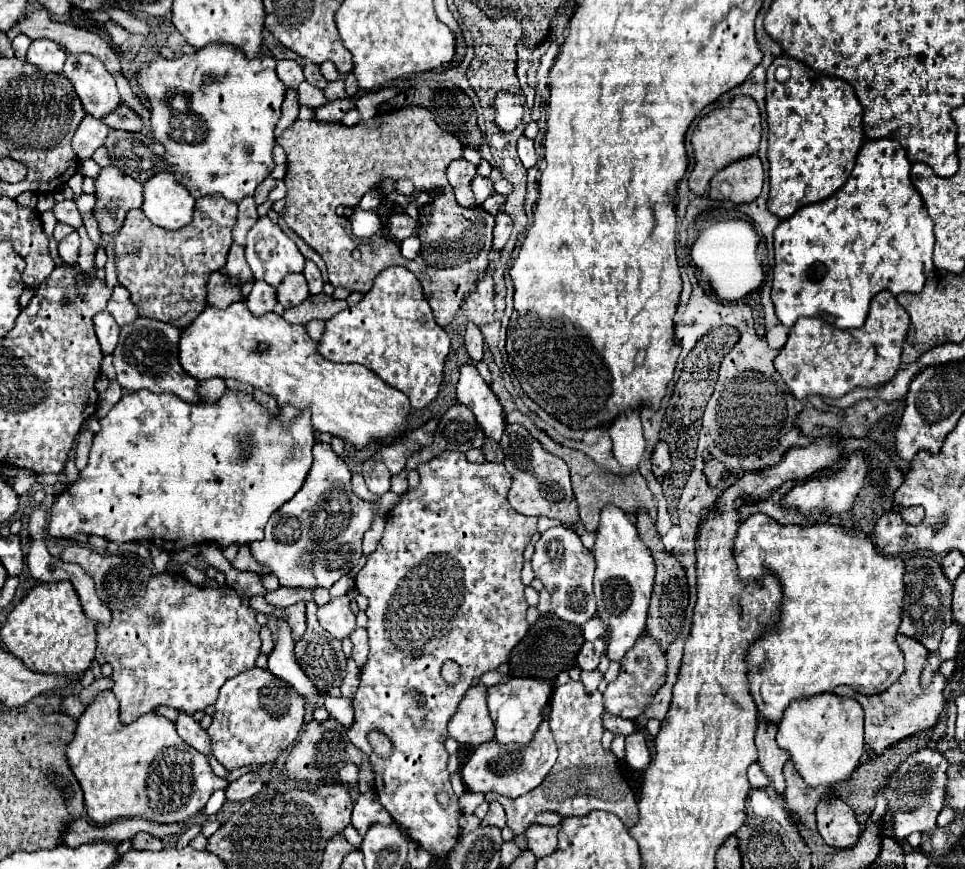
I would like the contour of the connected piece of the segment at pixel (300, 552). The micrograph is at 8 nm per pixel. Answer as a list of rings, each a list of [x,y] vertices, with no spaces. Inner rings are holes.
[[[316,443],[314,445],[314,461],[306,475],[306,481],[300,487],[300,491],[296,493],[296,497],[292,497],[292,501],[288,501],[288,505],[282,505],[276,511],[276,525],[270,525],[272,535],[266,535],[262,541],[254,541],[248,547],[250,547],[256,563],[268,567],[278,577],[282,587],[290,587],[290,589],[326,587],[326,589],[330,589],[342,575],[350,573],[350,569],[354,565],[358,565],[358,559],[362,555],[364,531],[370,529],[370,525],[374,523],[374,519],[378,515],[384,517],[398,503],[400,503],[400,495],[392,493],[392,491],[384,493],[378,503],[370,503],[370,501],[356,497],[350,487],[350,471],[348,471],[346,463],[332,451],[330,443]]]

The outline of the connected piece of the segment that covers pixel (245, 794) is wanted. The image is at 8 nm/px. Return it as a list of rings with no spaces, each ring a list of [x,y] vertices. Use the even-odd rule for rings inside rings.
[[[246,773],[242,775],[240,779],[232,781],[228,787],[226,787],[226,799],[228,801],[244,801],[256,793],[260,793],[264,787],[260,775],[256,773]]]

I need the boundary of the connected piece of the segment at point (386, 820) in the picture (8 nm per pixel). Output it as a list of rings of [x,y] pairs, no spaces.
[[[362,793],[352,811],[352,825],[358,829],[360,835],[366,835],[374,823],[390,825],[394,819],[390,813],[380,805],[376,793]]]

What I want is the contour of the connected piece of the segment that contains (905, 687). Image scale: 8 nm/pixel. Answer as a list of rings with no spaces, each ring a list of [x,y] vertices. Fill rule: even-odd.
[[[898,635],[896,645],[900,645],[900,649],[904,651],[904,657],[906,657],[906,669],[898,677],[898,681],[892,683],[884,693],[876,693],[876,695],[854,693],[852,695],[864,709],[866,745],[872,747],[876,753],[882,753],[886,747],[894,745],[896,741],[900,741],[904,737],[910,737],[918,731],[934,727],[938,723],[942,711],[944,711],[942,691],[946,687],[946,679],[934,679],[928,689],[920,687],[920,673],[922,673],[924,661],[928,657],[928,649],[906,635]]]

